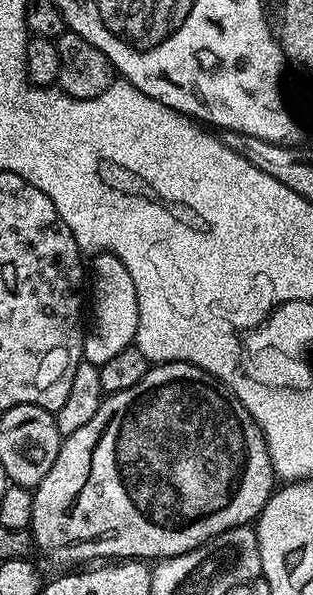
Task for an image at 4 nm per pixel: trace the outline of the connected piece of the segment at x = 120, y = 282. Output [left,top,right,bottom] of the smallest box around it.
[83,253,139,367]

